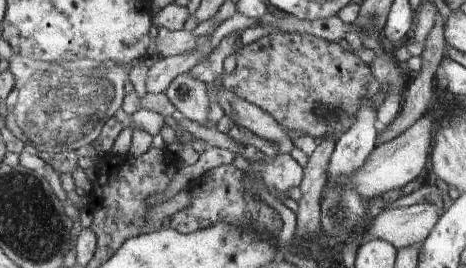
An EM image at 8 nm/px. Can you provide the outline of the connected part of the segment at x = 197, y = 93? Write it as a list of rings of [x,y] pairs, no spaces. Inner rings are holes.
[[[182,74],[178,76],[167,89],[167,98],[175,106],[175,110],[181,112],[186,119],[196,121],[200,125],[209,122],[210,98],[207,86],[190,76]]]

